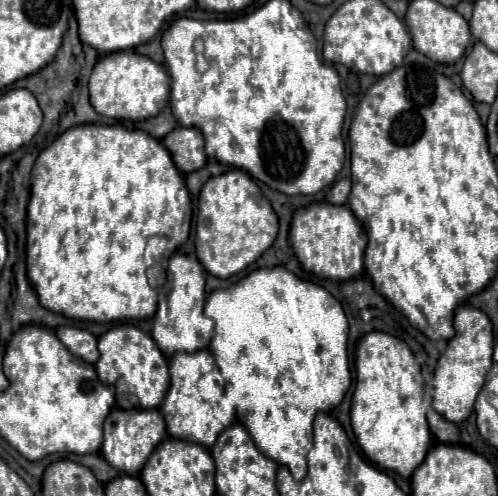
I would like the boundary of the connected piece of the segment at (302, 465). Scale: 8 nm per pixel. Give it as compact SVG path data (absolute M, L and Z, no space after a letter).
M274 266L274 268L258 268L254 272L250 272L248 276L244 276L242 280L238 280L234 286L230 288L220 288L214 290L204 306L204 314L210 316L214 320L214 336L212 342L208 346L208 350L212 350L212 356L222 372L222 376L226 378L226 390L232 394L244 394L244 402L236 408L236 418L240 424L244 424L244 428L248 428L252 440L256 442L256 446L260 448L260 452L264 452L268 458L276 460L278 464L284 464L290 468L294 480L302 480L306 476L308 464L306 464L306 454L312 446L312 422L316 418L318 412L330 412L332 408L336 408L346 390L352 384L352 376L350 376L350 368L348 368L348 352L346 352L346 340L348 340L348 320L344 314L342 304L322 286L308 282L308 280L300 280L294 272L286 270L284 266Z

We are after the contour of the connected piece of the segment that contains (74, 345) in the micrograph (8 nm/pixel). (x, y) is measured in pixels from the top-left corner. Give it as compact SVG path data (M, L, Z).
M60 326L56 328L56 336L60 342L78 358L84 362L94 364L98 360L98 348L96 348L96 336L92 336L88 330L80 330L74 326Z

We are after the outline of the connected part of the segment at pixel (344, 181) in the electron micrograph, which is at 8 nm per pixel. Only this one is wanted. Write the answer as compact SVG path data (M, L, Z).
M340 178L338 182L332 184L332 188L326 192L326 200L330 204L346 204L348 200L348 194L350 194L350 178Z

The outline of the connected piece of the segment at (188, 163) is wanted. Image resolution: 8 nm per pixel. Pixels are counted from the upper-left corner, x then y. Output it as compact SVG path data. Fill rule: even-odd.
M176 126L162 144L172 154L172 160L176 168L180 168L182 174L194 172L206 164L206 152L204 152L204 138L198 128L184 128Z

